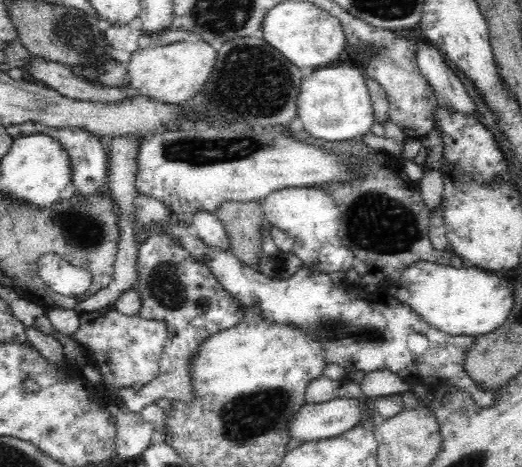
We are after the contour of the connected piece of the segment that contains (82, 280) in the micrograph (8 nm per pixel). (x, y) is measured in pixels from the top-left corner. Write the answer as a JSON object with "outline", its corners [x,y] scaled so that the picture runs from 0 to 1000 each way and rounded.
{"outline":[[[86,542],[69,567],[77,600],[121,634],[151,634],[176,606],[176,587],[170,580],[142,572],[109,542]]]}

